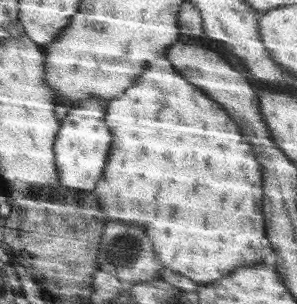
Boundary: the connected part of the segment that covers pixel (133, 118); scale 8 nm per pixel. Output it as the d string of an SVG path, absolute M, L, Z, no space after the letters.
M169 56L153 61L127 95L111 101L106 122L114 135L114 146L106 174L96 189L101 208L111 221L145 225L151 239L155 239L155 251L163 265L183 275L187 273L202 286L219 282L241 267L262 264L273 253L263 213L263 165L253 145L243 139L241 127L221 103L191 83Z

